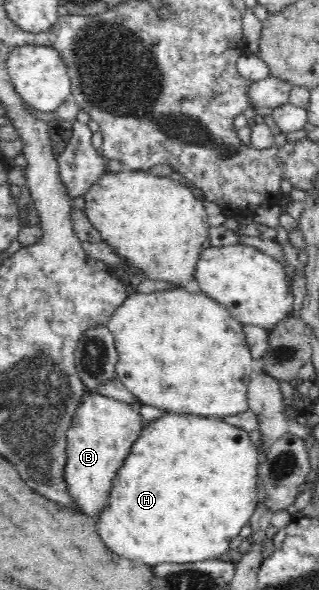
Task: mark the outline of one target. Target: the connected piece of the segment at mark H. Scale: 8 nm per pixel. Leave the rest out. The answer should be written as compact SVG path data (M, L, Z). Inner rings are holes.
M169 411L163 417L157 417L151 422L145 422L136 437L134 444L124 457L121 467L116 471L108 489L106 504L95 516L94 521L106 546L133 561L143 561L149 566L159 563L197 563L197 561L216 560L229 550L231 540L239 535L241 528L249 524L250 517L257 508L257 472L259 467L257 447L249 438L249 432L226 423L222 418L210 418L199 414L188 414Z

